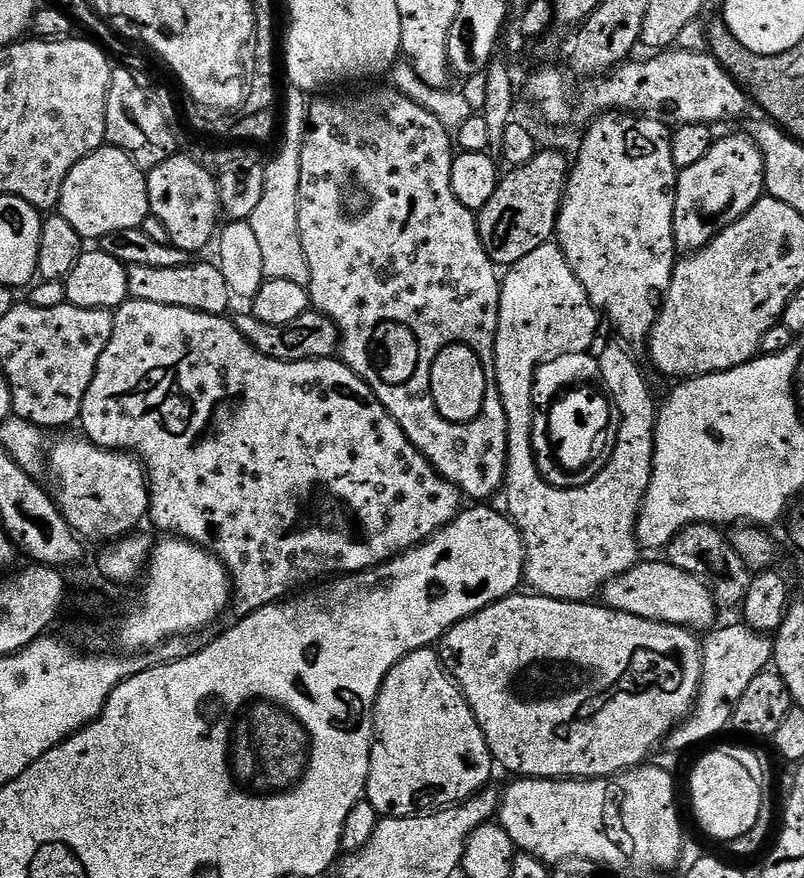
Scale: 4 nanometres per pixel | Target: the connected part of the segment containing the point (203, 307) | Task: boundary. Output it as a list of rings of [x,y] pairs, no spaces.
[[[189,262],[177,268],[131,266],[128,268],[128,294],[133,300],[189,308],[195,312],[208,312],[211,316],[227,313],[228,303],[233,303],[234,300],[226,286],[226,278],[222,278],[220,269],[215,263]]]

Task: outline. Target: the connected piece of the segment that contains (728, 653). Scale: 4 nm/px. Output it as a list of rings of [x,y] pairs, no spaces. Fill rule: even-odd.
[[[740,622],[720,627],[713,627],[705,635],[709,636],[702,640],[704,661],[696,705],[666,737],[666,744],[676,752],[692,748],[695,744],[718,735],[724,727],[727,729],[731,725],[738,698],[742,698],[742,693],[750,687],[750,682],[754,682],[754,678],[758,678],[758,674],[773,663],[773,641],[767,635],[754,632]]]

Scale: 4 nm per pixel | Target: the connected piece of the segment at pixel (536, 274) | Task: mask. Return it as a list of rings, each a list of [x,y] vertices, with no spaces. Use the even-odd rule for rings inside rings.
[[[555,243],[538,246],[534,254],[526,254],[526,258],[511,265],[507,272],[508,277],[503,277],[500,286],[500,317],[496,331],[498,394],[502,394],[502,406],[506,406],[508,427],[508,469],[504,475],[502,497],[508,503],[507,515],[524,539],[524,580],[532,587],[529,589],[555,600],[588,602],[601,595],[605,584],[630,570],[641,559],[642,549],[636,542],[636,516],[640,513],[640,503],[644,501],[652,477],[658,404],[652,401],[648,380],[643,370],[632,361],[631,354],[620,348],[606,349],[602,355],[604,377],[620,412],[620,433],[612,457],[608,465],[588,484],[577,488],[555,488],[553,484],[546,483],[534,463],[530,439],[532,387],[536,381],[536,369],[559,356],[588,352],[596,340],[601,317],[590,302],[582,282],[578,282],[563,252]]]

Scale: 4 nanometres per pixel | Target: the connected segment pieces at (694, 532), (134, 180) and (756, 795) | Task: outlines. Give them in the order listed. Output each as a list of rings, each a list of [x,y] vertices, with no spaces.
[[[691,524],[668,543],[666,560],[678,566],[678,570],[686,570],[686,574],[698,577],[712,592],[721,609],[739,609],[746,598],[746,590],[750,590],[753,573],[734,550],[731,539],[720,532],[723,531],[714,524]]]
[[[105,146],[92,152],[70,174],[62,186],[58,214],[78,230],[85,241],[98,242],[106,234],[130,230],[143,225],[150,215],[148,206],[148,178],[122,150]]]
[[[716,748],[706,753],[693,766],[688,788],[692,791],[692,812],[701,830],[721,842],[746,834],[758,822],[758,810],[766,803],[764,768],[748,748]]]

